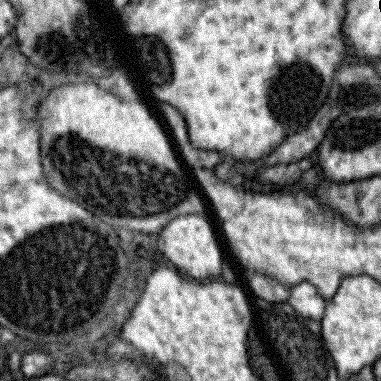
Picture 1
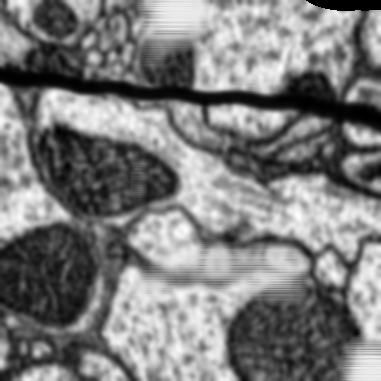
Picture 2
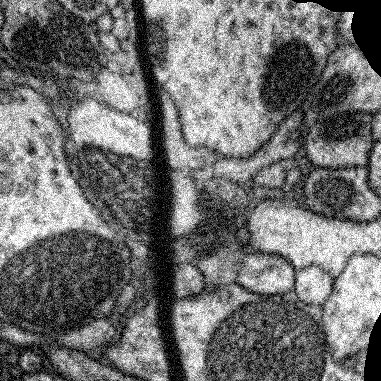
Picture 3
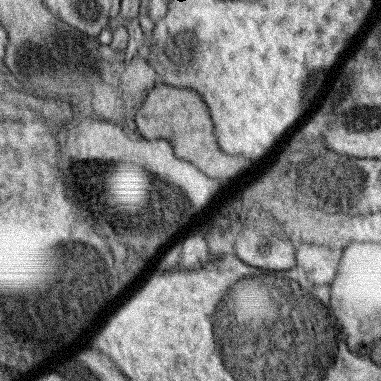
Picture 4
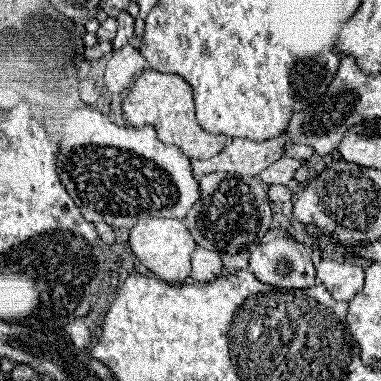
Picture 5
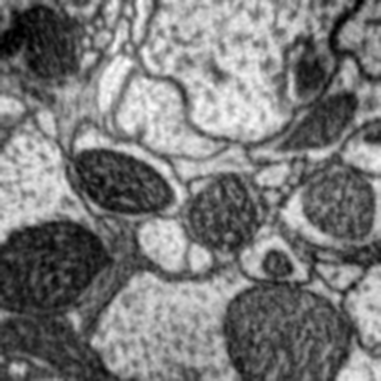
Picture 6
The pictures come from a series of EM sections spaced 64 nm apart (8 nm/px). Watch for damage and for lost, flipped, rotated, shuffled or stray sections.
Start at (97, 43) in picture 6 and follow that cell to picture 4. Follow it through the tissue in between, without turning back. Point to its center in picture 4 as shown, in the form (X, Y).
(120, 39)

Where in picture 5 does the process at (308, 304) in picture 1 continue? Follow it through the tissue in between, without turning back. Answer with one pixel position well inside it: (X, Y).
(344, 281)

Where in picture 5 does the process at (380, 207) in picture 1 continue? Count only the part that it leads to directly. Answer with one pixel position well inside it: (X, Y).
(351, 204)

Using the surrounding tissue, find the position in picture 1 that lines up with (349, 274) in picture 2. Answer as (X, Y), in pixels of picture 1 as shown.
(328, 306)

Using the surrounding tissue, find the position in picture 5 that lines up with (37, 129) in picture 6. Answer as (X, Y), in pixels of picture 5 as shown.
(30, 119)

